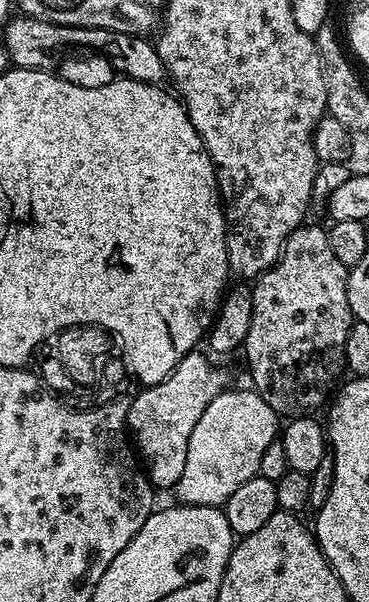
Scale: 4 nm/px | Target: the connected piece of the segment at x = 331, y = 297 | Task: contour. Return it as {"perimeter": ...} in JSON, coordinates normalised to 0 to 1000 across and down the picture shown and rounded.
{"perimeter":[[[813,374],[780,394],[756,430],[688,465],[680,485],[686,533],[675,533],[664,571],[669,610],[691,635],[683,636],[686,646],[759,693],[821,693],[835,686],[854,686],[875,668],[875,674],[889,668],[892,658],[921,635],[919,621],[932,621],[935,616],[935,566],[957,535],[940,485],[946,445],[913,434],[892,409],[883,382],[873,375],[832,375]]]}

